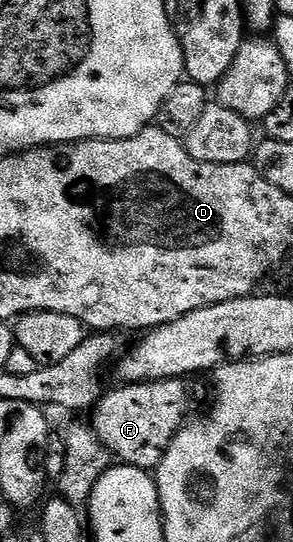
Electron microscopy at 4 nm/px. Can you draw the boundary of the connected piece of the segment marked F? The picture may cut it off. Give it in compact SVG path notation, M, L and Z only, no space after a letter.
M185 379L158 380L152 384L118 386L115 392L107 391L92 409L92 427L111 457L134 468L157 469L174 436L187 423L190 388L186 384L189 383Z

